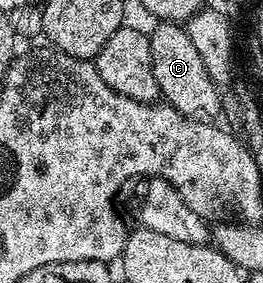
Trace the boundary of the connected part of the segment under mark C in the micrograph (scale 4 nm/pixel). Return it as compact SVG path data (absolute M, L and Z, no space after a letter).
M159 21L153 26L154 30L150 30L148 34L149 46L153 74L156 77L161 99L190 120L215 121L222 108L221 89L212 82L185 27L175 21Z

